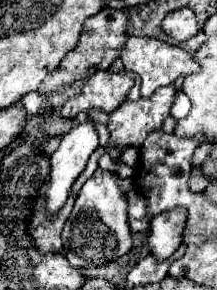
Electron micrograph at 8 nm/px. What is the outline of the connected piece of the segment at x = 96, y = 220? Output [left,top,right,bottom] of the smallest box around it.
[62,170,134,268]

